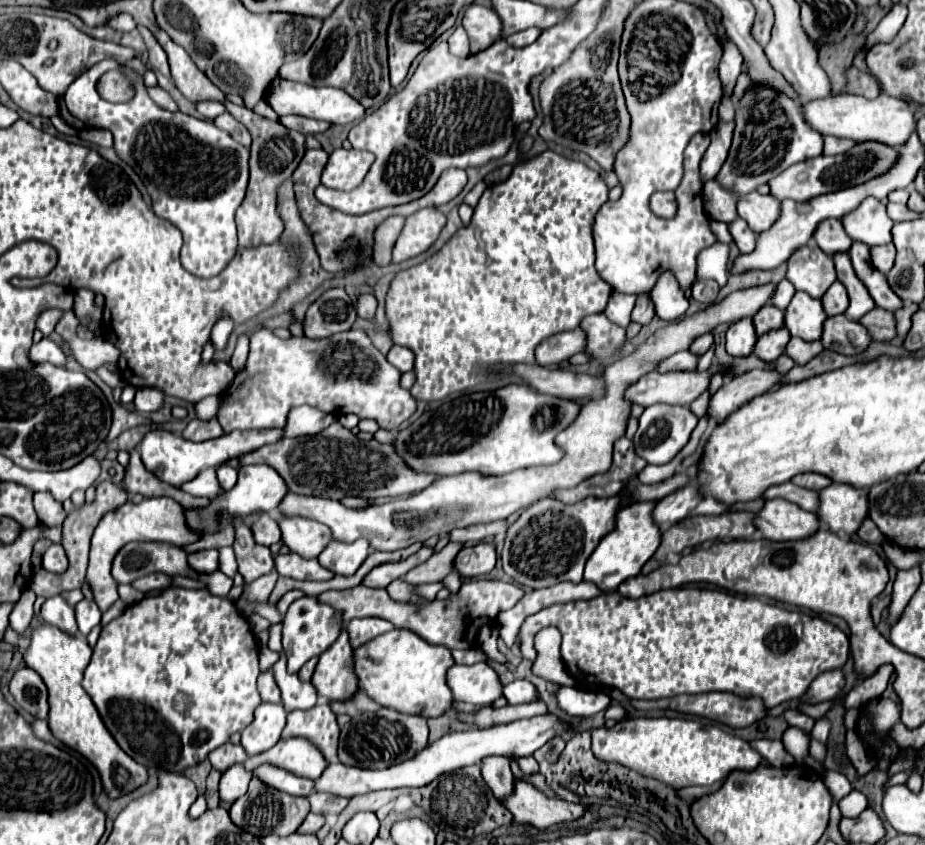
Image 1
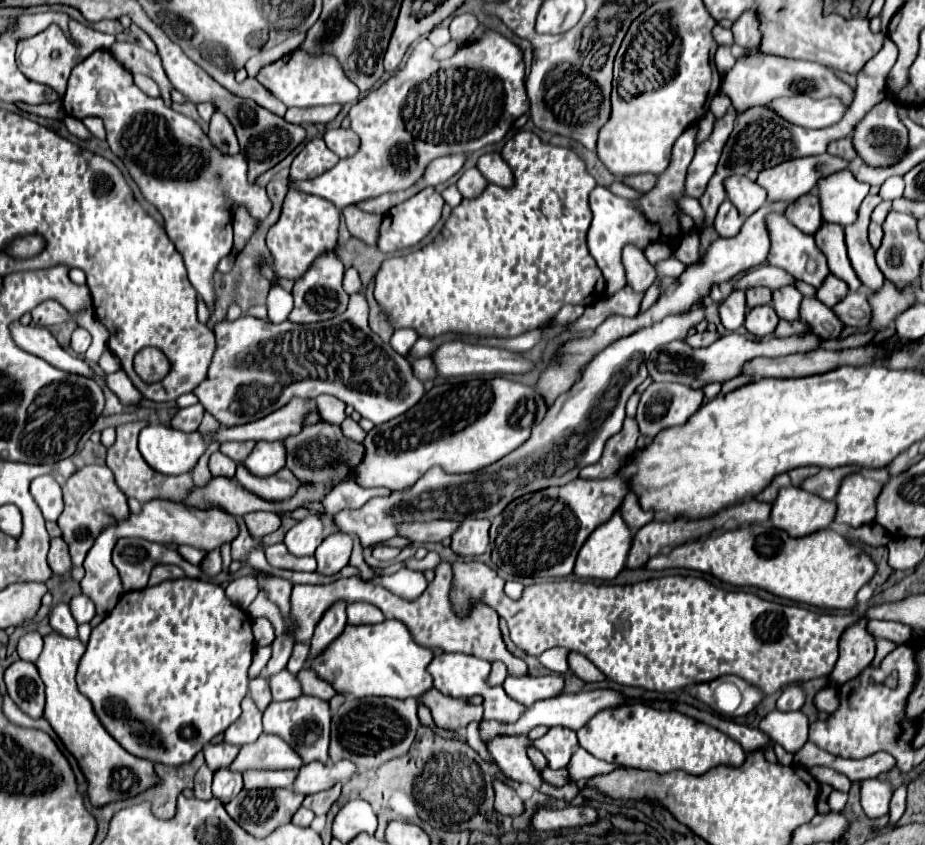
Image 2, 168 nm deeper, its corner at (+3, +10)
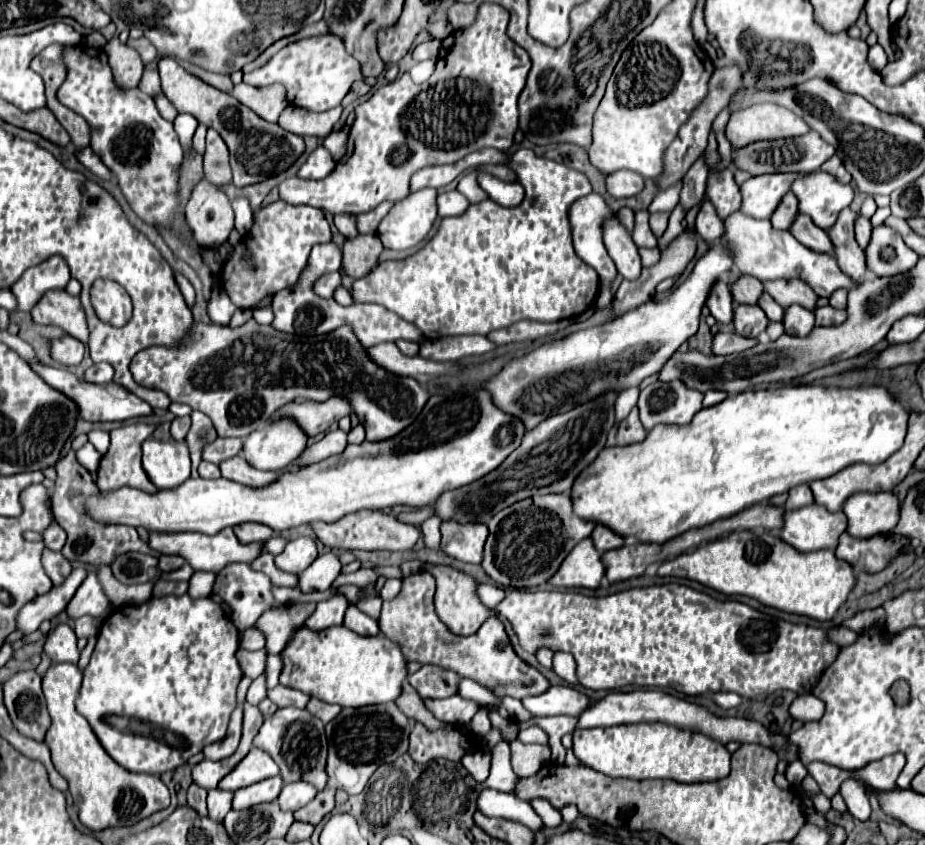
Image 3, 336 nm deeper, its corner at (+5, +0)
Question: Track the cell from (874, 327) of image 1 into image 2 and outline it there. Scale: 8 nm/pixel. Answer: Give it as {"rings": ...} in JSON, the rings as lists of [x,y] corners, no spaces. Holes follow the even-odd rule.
{"rings":[[[861,286],[856,292],[849,292],[843,302],[839,302],[833,312],[851,328],[867,328],[871,324],[871,291]]]}

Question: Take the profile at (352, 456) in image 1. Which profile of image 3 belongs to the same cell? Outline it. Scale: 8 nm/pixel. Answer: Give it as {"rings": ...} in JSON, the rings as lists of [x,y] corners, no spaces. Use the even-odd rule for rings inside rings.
{"rings":[[[215,438],[211,444],[207,444],[201,452],[201,458],[213,464],[219,464],[227,458],[233,458],[243,448],[243,440],[239,438]]]}

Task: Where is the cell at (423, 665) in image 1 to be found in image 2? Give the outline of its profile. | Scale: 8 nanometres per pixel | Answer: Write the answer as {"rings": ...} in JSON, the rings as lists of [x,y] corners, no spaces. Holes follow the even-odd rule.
{"rings":[[[385,620],[371,626],[345,626],[343,634],[311,662],[311,668],[341,694],[355,698],[389,696],[389,698],[419,698],[433,688],[427,664],[433,660],[433,650],[419,646],[403,622]]]}

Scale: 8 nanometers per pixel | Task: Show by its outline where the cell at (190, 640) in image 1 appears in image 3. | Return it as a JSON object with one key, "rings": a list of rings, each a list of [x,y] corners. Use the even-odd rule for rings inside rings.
{"rings":[[[189,594],[185,596],[165,596],[165,598],[151,598],[145,604],[139,606],[121,606],[117,608],[101,626],[101,632],[97,636],[97,646],[93,650],[91,662],[83,672],[83,686],[81,686],[81,696],[77,700],[77,712],[89,722],[93,728],[95,736],[103,744],[105,752],[123,768],[129,772],[145,772],[145,774],[163,774],[169,770],[175,770],[177,766],[185,764],[191,756],[199,754],[207,744],[213,744],[221,738],[225,738],[229,716],[235,710],[235,694],[237,694],[237,684],[241,680],[241,668],[235,658],[235,652],[239,648],[239,632],[233,626],[233,622],[223,614],[221,604],[217,604],[211,598],[197,598],[191,600]]]}

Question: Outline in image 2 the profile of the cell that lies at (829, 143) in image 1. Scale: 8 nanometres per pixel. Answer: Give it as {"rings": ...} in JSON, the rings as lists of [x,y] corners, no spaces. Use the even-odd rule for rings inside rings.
{"rings":[[[851,136],[841,138],[841,140],[833,140],[833,142],[829,144],[827,152],[829,152],[829,154],[835,154],[835,156],[843,156],[843,158],[847,158],[847,160],[855,160],[855,156],[857,156],[857,152],[855,152],[855,148],[853,148],[853,144],[851,144]]]}

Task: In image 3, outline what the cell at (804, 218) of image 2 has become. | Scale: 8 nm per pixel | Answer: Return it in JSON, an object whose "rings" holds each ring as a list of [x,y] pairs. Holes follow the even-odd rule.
{"rings":[[[789,192],[785,194],[785,198],[781,198],[781,206],[777,206],[777,212],[771,214],[771,224],[779,230],[789,230],[797,212],[797,198]]]}

